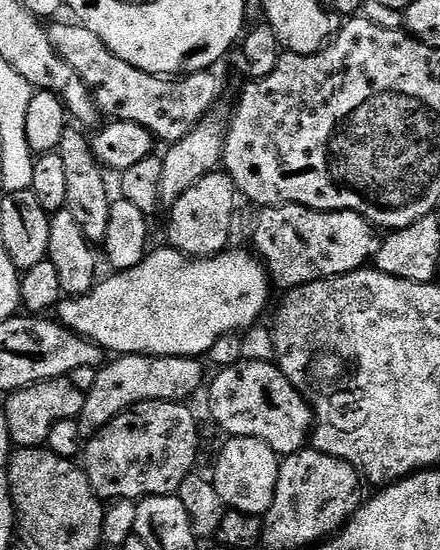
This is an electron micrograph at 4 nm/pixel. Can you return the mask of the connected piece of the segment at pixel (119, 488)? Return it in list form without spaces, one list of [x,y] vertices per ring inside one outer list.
[[[142,400],[121,412],[115,420],[99,427],[84,444],[84,467],[94,492],[103,501],[140,501],[148,496],[172,496],[195,471],[198,460],[198,420],[186,409],[185,403],[176,400]]]

